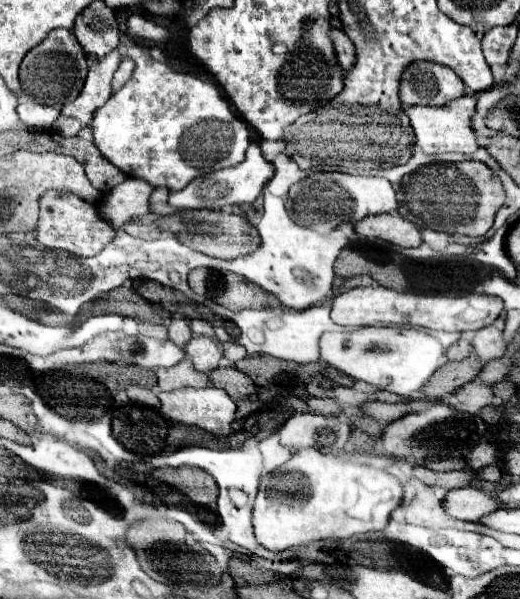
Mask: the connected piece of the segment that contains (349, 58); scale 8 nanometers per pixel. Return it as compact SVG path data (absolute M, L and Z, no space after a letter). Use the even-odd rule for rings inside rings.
M331 29L329 33L333 45L335 45L335 55L337 55L337 61L343 69L351 69L353 63L355 63L355 47L351 43L351 39L339 31L339 29Z

